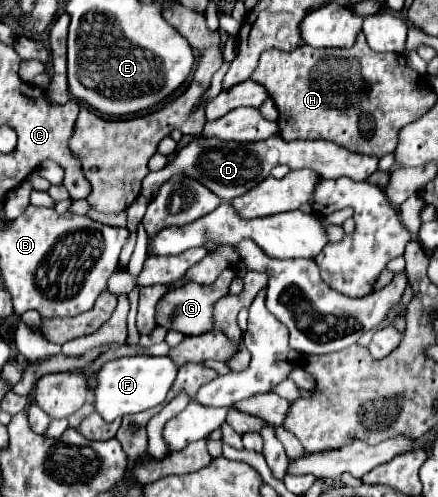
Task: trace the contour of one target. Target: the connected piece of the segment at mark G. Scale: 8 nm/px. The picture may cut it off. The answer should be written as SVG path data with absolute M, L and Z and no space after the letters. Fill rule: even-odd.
M226 269L224 273L218 275L218 279L212 285L198 285L198 283L186 283L180 289L170 289L162 301L158 301L156 307L156 323L166 329L176 329L184 335L196 335L204 333L208 329L214 329L212 321L212 307L214 303L228 293L228 285L234 279L234 269Z

